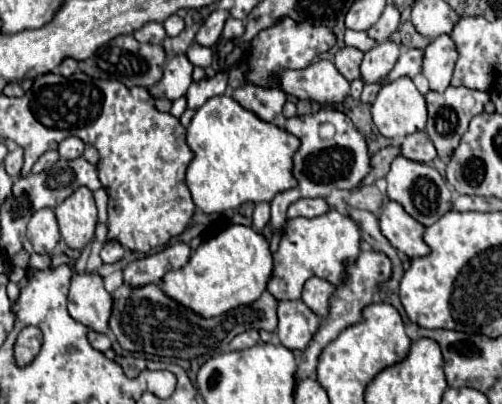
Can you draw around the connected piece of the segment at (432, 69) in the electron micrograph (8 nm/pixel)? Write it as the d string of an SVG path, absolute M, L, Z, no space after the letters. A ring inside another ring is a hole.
M448 35L436 37L424 49L422 75L428 79L432 91L444 91L450 85L452 71L456 65L456 49Z

